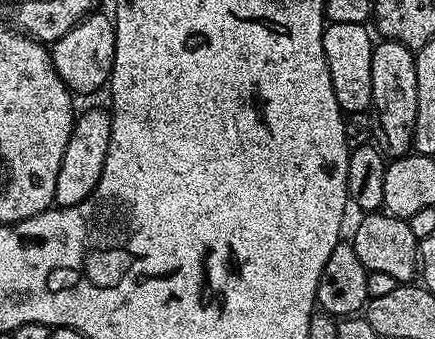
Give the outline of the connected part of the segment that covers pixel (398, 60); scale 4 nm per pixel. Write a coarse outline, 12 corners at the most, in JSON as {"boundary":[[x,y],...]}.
{"boundary":[[372,50],[372,136],[387,157],[411,151],[415,53]]}

